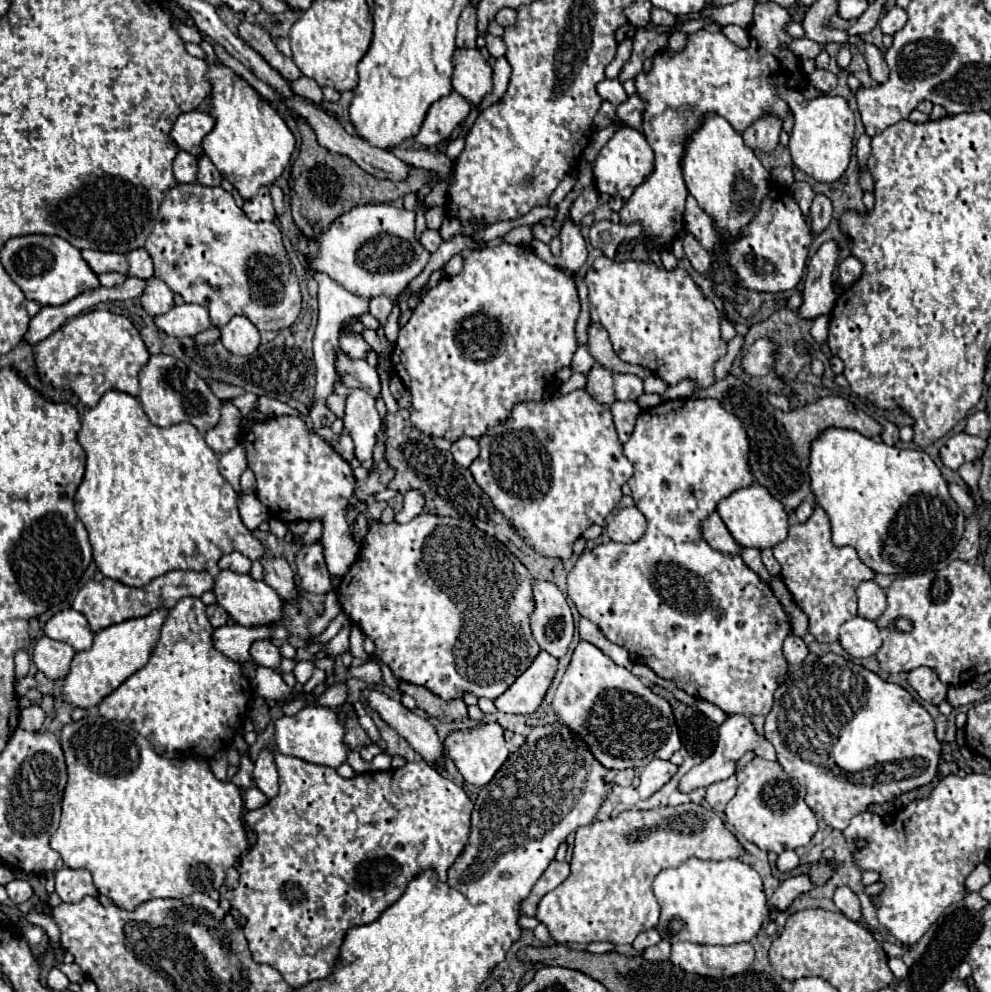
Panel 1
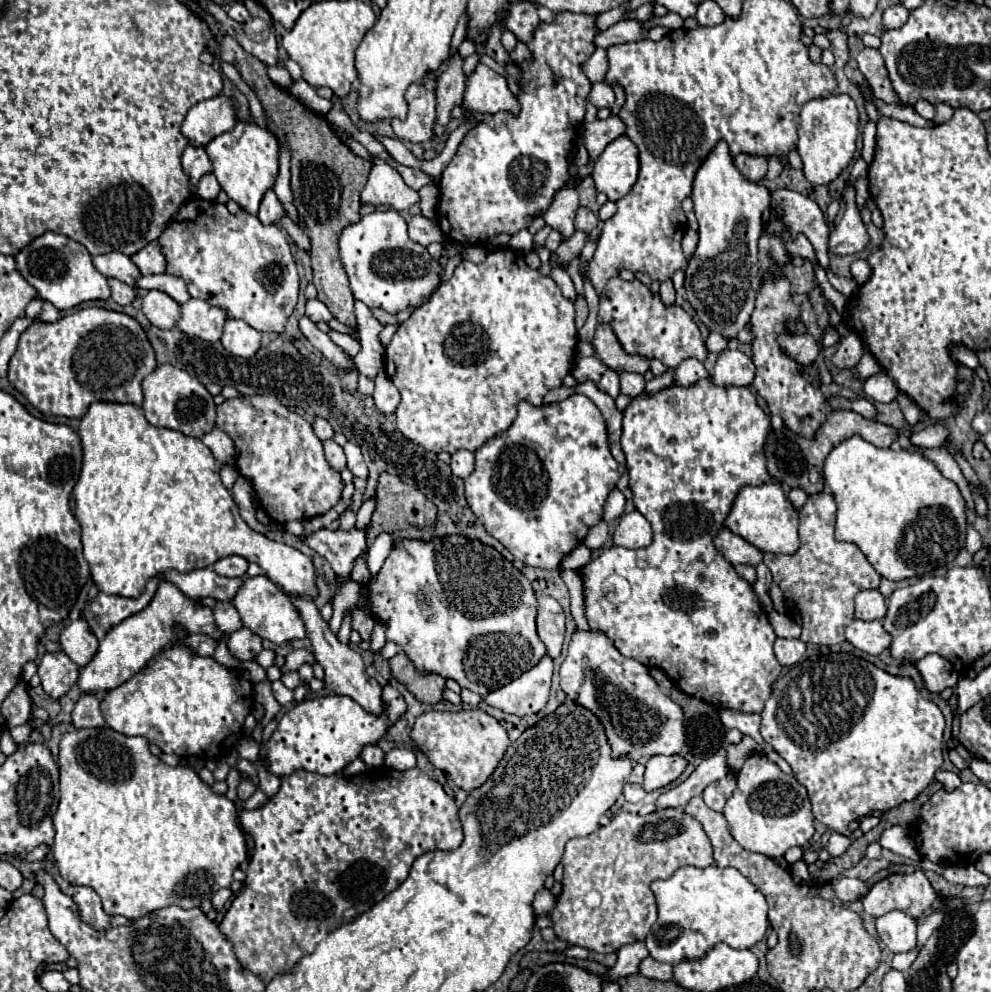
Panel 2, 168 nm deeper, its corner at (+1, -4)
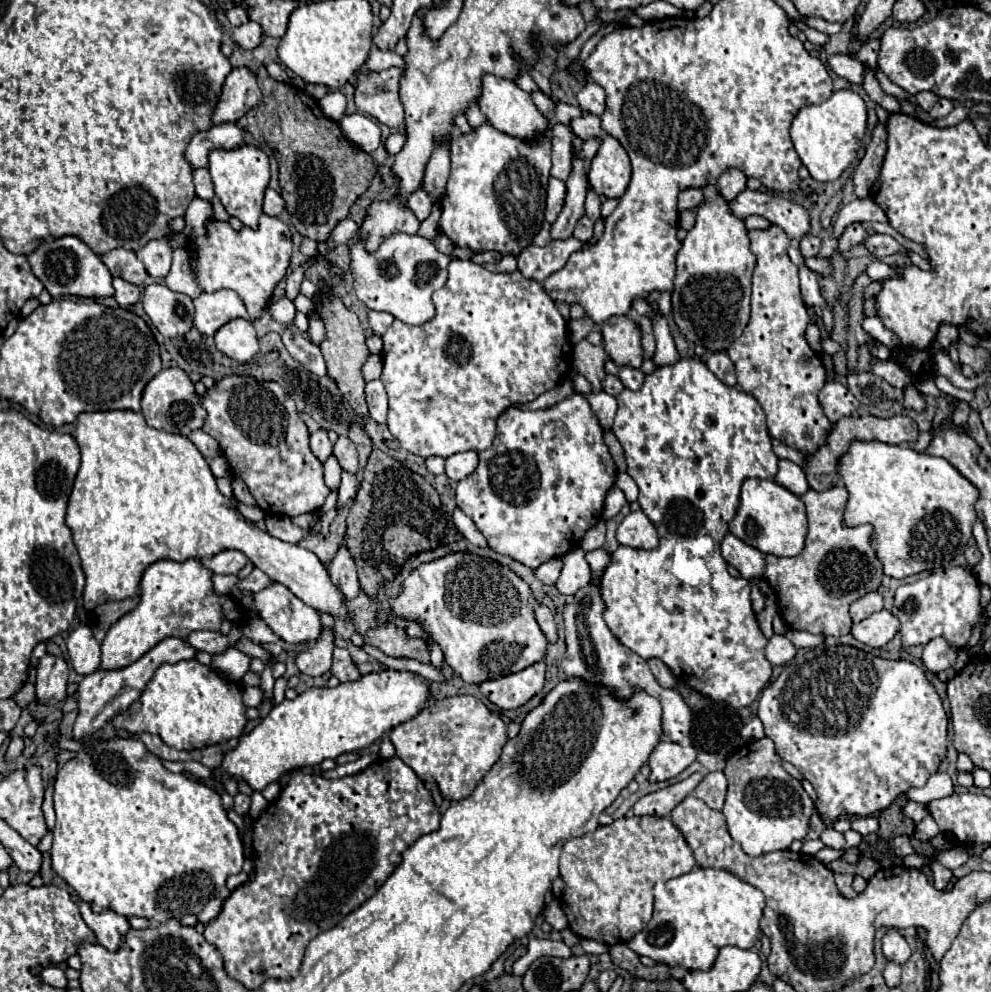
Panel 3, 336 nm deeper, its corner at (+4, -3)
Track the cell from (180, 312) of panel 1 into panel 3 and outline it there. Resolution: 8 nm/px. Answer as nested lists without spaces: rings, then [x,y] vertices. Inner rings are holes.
[[[218,290],[212,294],[202,292],[198,298],[194,298],[194,306],[196,306],[194,328],[206,336],[214,336],[218,328],[222,328],[226,322],[234,318],[244,318],[252,322],[244,308],[244,302],[234,290]]]

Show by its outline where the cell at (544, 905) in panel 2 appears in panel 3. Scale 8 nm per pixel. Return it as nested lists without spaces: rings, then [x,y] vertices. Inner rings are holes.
[[[554,900],[554,902],[544,910],[544,918],[546,918],[546,922],[552,924],[554,930],[564,930],[564,928],[568,928],[568,920],[566,920],[564,912],[560,910],[558,900]]]

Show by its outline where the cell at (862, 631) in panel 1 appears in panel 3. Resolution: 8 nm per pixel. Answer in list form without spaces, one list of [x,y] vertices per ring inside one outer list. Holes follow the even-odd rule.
[[[884,608],[880,612],[868,616],[866,620],[854,624],[852,634],[856,640],[860,640],[872,648],[882,648],[884,644],[888,644],[894,638],[898,628],[900,628],[898,616]]]

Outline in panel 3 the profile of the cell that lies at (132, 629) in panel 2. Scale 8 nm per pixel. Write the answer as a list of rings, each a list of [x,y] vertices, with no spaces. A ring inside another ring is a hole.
[[[196,558],[186,562],[160,560],[150,564],[140,580],[140,602],[138,606],[124,614],[108,630],[102,642],[102,670],[116,670],[136,662],[142,654],[154,648],[160,640],[168,636],[186,638],[196,630],[220,630],[222,620],[236,626],[244,624],[242,606],[228,594],[216,594],[212,586],[212,572]]]

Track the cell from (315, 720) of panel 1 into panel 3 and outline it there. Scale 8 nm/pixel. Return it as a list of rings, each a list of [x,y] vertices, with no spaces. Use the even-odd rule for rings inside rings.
[[[380,670],[362,674],[354,682],[338,684],[336,688],[308,688],[306,692],[298,694],[294,700],[284,700],[276,704],[272,712],[248,734],[238,738],[238,744],[224,754],[220,768],[236,782],[246,782],[252,790],[264,790],[268,784],[278,782],[288,770],[304,768],[304,766],[318,766],[324,758],[336,758],[344,752],[358,752],[368,748],[372,742],[398,724],[412,720],[420,710],[426,708],[430,702],[430,684],[416,672],[408,670]]]

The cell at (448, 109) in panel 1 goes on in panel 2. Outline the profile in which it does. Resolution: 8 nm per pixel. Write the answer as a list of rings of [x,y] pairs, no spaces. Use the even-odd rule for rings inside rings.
[[[409,89],[409,113],[405,121],[393,119],[393,131],[399,139],[411,143],[427,143],[433,139],[433,127],[437,121],[437,99],[431,89]]]

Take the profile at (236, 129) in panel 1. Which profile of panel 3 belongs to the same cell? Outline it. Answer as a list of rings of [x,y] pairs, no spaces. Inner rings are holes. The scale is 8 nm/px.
[[[242,146],[230,152],[214,150],[210,152],[210,176],[214,192],[230,216],[236,216],[244,226],[258,228],[258,216],[262,214],[262,198],[270,180],[268,156],[256,146]]]

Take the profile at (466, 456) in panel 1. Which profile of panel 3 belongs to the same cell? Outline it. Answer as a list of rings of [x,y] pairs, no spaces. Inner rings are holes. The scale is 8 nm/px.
[[[468,450],[468,452],[458,452],[446,458],[446,476],[452,480],[462,480],[468,474],[472,474],[478,466],[478,452]]]

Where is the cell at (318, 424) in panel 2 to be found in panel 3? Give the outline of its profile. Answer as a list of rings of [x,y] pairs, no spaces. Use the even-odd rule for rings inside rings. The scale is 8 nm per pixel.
[[[318,430],[310,436],[310,450],[314,452],[314,456],[320,460],[320,462],[326,462],[332,454],[332,444],[328,440],[328,434],[326,430]]]

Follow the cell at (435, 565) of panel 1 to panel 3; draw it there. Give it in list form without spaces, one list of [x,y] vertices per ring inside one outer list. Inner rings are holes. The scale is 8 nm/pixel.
[[[458,552],[430,564],[422,564],[402,584],[400,596],[392,600],[392,610],[402,618],[418,620],[424,626],[424,632],[440,644],[446,662],[464,682],[482,684],[484,680],[492,680],[508,672],[520,672],[540,662],[546,654],[548,640],[534,618],[534,598],[530,586],[508,566],[500,566],[498,562],[482,556]]]

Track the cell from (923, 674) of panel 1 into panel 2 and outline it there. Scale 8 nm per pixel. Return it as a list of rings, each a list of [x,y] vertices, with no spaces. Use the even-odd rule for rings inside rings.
[[[925,655],[921,661],[917,661],[917,669],[923,677],[925,689],[929,693],[941,693],[945,687],[953,687],[957,681],[957,673],[951,669],[951,665],[947,663],[945,667],[945,659],[937,657],[937,655]]]

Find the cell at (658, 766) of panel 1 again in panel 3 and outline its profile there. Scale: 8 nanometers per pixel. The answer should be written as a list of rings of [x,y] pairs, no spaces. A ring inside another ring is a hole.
[[[662,740],[648,760],[648,766],[652,768],[650,782],[664,782],[678,776],[694,760],[696,760],[694,746],[680,746],[676,742]]]

